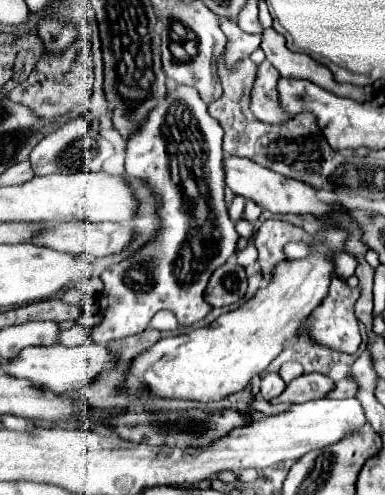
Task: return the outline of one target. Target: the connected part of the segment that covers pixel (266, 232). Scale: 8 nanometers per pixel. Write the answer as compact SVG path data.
M270 218L264 220L262 226L256 230L256 248L258 248L258 264L262 268L262 276L266 280L272 280L272 272L276 264L286 260L284 246L288 242L304 242L304 244L314 244L316 240L304 232L302 228L280 220L280 218Z

